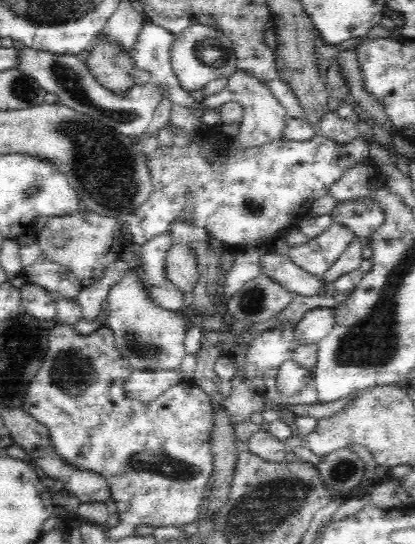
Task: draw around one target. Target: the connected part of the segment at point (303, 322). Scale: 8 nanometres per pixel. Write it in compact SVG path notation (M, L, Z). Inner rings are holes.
M315 308L296 323L295 339L300 344L317 344L333 329L334 323L334 309Z

